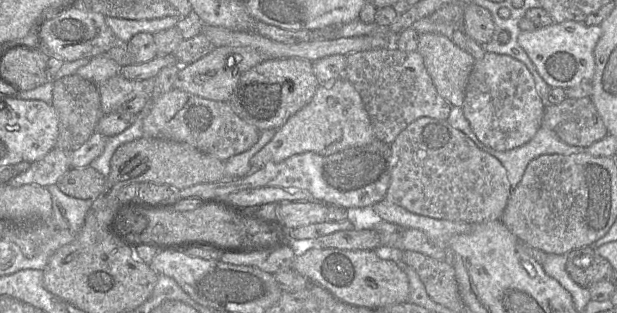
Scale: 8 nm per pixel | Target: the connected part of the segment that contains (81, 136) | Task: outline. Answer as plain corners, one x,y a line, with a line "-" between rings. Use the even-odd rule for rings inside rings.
77,74
54,81
52,106
59,119
55,148
62,150
75,151
80,148
96,131
97,124
104,115
97,85

